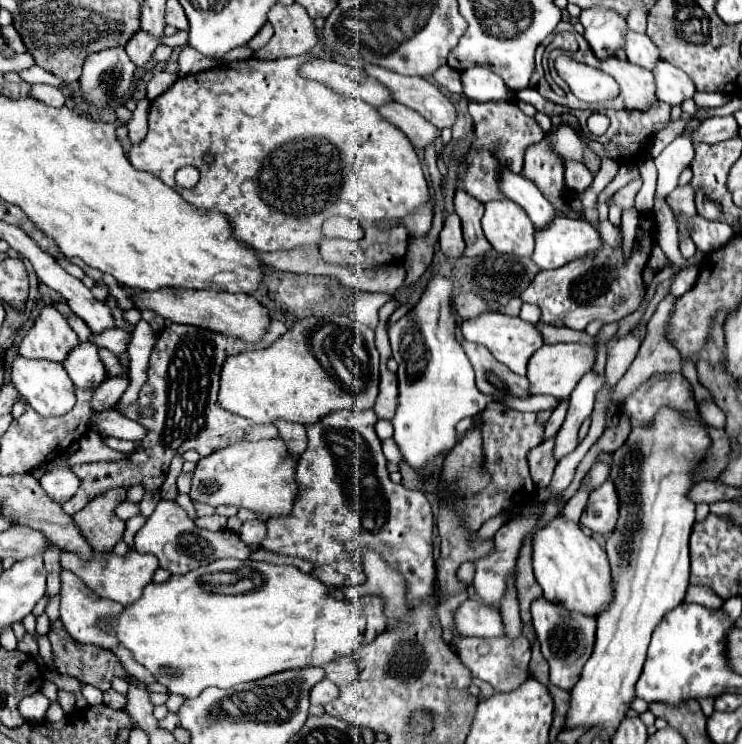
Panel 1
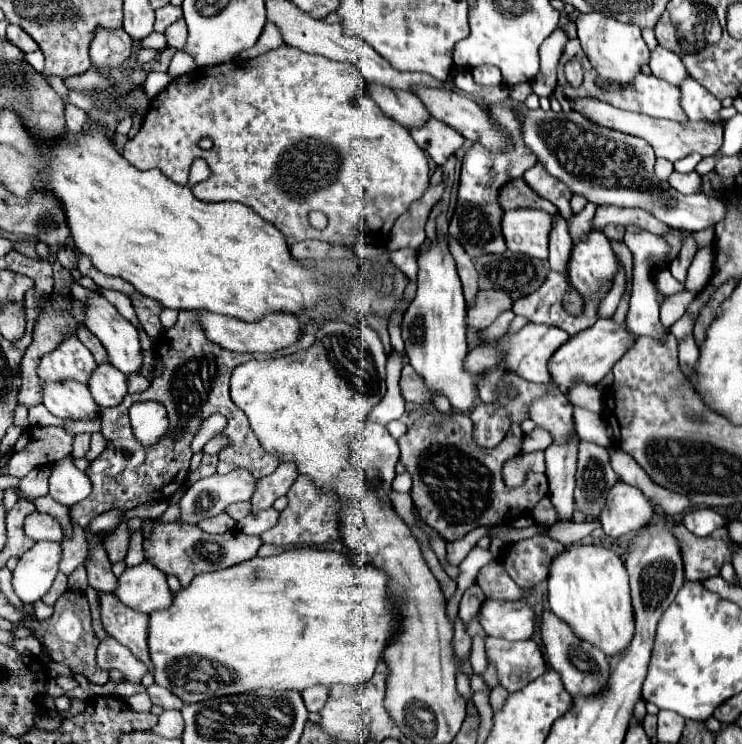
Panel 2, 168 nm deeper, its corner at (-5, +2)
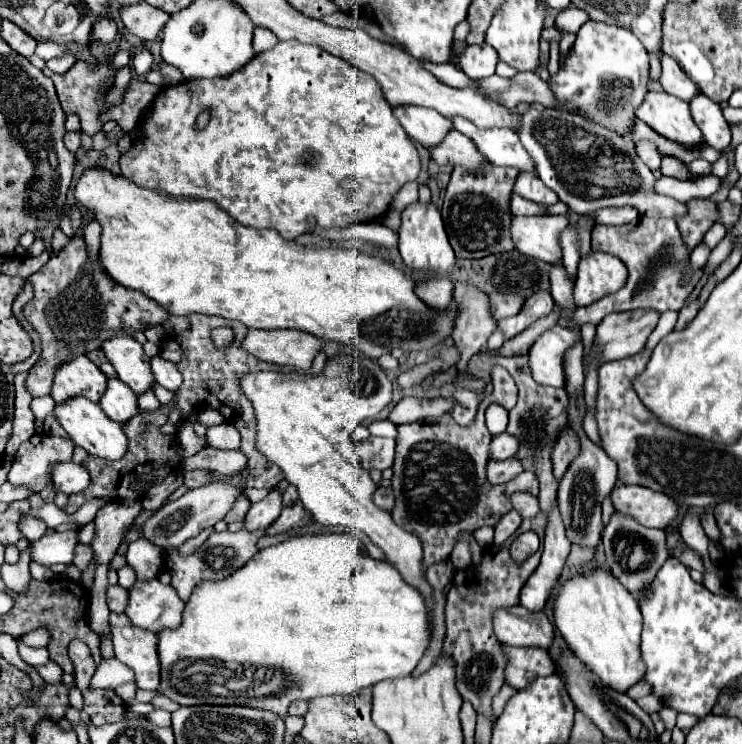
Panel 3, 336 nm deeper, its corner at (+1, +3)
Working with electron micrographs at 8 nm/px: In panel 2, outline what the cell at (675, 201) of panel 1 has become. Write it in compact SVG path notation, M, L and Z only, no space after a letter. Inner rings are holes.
M696 171L686 173L686 175L680 175L680 173L670 175L670 185L680 193L698 193L700 183L702 183L702 179L700 179L700 175Z

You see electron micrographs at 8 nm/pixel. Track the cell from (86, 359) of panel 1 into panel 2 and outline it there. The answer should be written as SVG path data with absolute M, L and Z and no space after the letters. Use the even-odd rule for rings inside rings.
M110 363L96 365L94 373L90 373L88 389L100 407L114 407L126 395L126 375L118 373Z

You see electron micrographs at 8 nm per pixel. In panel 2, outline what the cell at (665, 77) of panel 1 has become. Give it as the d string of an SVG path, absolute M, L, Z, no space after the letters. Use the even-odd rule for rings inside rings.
M686 77L686 81L682 81L680 85L680 103L682 103L684 113L692 121L698 121L698 119L720 121L718 117L720 101L714 95L710 95L710 91L706 91L692 77Z

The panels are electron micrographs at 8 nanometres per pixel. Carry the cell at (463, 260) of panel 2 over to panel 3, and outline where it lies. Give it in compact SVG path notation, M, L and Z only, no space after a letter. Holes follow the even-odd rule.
M456 282L454 300L460 312L456 318L452 340L460 350L460 358L464 364L470 356L478 354L486 346L490 334L496 330L496 320L492 320L488 296L472 284Z

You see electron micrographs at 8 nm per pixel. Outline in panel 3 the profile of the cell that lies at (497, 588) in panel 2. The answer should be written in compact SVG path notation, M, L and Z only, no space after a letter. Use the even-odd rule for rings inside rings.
M558 508L550 512L546 538L544 538L544 552L540 566L536 572L526 580L520 592L520 604L526 606L530 612L542 612L548 598L558 586L564 560L570 554L570 540L566 538L566 530L560 518Z

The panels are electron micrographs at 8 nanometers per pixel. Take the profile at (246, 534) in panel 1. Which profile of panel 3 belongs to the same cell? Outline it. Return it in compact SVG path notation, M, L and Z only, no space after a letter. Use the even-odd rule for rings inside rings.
M272 488L264 500L250 506L248 516L244 518L246 530L270 526L280 516L280 510L282 510L282 492L278 488Z

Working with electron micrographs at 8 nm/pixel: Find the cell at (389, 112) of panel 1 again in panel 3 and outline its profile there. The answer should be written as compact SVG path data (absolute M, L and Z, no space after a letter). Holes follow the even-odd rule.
M458 130L450 132L444 138L444 144L430 148L430 156L440 166L446 166L446 164L460 166L474 174L480 174L488 166L488 160L484 158L482 152L478 152L476 144Z

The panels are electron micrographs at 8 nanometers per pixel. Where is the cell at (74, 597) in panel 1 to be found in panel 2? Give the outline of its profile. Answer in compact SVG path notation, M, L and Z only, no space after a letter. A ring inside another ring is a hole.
M98 591L98 609L104 631L118 643L128 647L140 661L148 665L148 671L152 671L148 643L146 643L148 615L126 607L114 593L102 593L102 591Z

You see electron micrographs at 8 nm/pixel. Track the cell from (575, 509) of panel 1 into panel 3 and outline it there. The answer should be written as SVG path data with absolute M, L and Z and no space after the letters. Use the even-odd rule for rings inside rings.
M526 492L512 494L512 506L522 518L534 518L536 512L540 512L538 500L532 494L526 494Z

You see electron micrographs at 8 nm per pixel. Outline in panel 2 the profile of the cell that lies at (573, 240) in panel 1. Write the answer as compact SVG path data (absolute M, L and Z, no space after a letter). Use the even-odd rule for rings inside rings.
M592 229L586 237L572 245L568 259L568 275L582 297L594 293L596 299L604 299L612 287L618 263L610 241L598 229Z

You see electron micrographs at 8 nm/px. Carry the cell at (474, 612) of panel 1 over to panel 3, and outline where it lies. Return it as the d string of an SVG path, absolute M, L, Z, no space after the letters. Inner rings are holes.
M524 606L496 610L494 632L506 646L548 650L554 642L554 626L546 614L534 614Z

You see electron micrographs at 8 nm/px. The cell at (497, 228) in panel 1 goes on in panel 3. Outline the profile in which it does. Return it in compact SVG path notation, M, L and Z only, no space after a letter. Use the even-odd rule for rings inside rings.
M514 216L512 218L512 240L516 250L556 264L562 260L560 232L568 226L568 216Z

